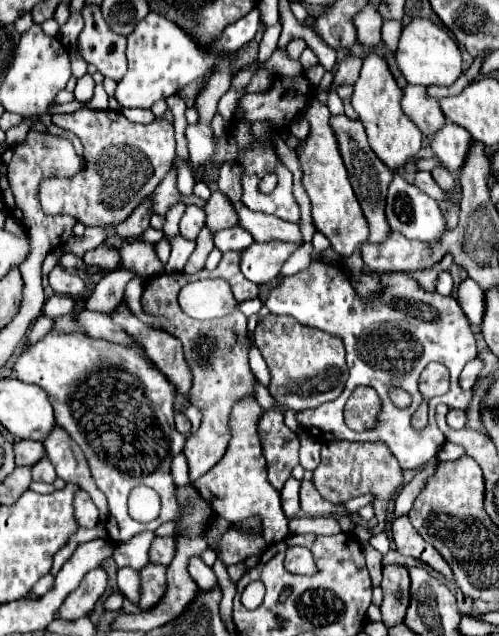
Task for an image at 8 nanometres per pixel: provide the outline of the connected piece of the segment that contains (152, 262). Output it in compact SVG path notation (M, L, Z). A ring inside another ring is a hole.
M110 235L104 243L114 247L120 253L120 261L122 261L124 269L130 269L132 273L140 275L142 279L150 279L154 275L164 273L164 265L156 257L152 243L142 243L142 241L140 243L126 243L118 235Z

